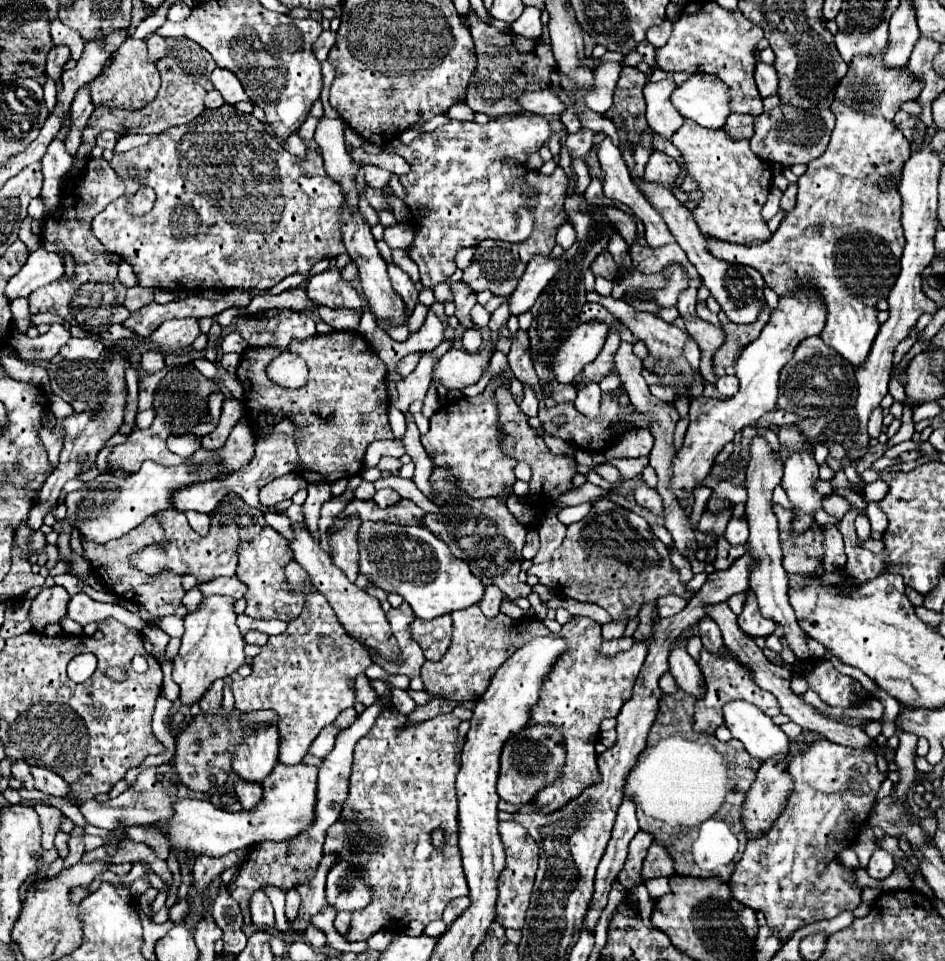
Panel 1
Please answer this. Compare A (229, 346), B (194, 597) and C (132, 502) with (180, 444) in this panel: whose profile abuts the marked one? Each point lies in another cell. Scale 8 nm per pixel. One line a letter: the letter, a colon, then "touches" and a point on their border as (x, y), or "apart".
A: apart
B: apart
C: touches (194, 451)

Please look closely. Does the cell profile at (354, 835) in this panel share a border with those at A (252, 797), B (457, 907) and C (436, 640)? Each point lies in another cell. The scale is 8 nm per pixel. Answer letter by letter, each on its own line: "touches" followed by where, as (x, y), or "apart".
A: apart
B: touches (449, 902)
C: apart

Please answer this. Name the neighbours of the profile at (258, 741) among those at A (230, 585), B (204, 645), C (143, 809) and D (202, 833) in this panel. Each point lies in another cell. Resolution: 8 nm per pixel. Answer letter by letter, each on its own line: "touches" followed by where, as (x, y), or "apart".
A: apart
B: apart
C: apart
D: touches (270, 773)

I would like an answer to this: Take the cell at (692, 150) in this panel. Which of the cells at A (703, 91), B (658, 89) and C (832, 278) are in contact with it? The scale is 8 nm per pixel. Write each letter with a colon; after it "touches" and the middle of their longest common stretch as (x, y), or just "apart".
A: touches (703, 126)
B: touches (677, 129)
C: touches (725, 240)

